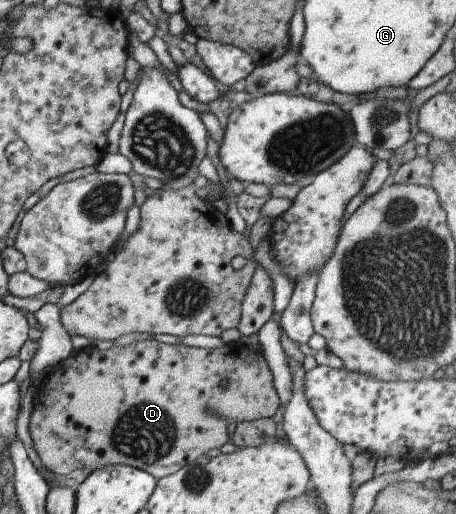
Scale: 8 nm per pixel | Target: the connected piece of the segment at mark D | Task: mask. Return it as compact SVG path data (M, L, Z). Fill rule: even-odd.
M155 340L140 341L134 345L124 347L112 347L100 351L95 347L87 347L87 349L79 349L77 353L72 353L67 357L67 361L63 365L51 366L51 370L45 375L43 382L37 387L34 394L34 404L29 421L29 437L33 443L33 448L38 449L40 459L46 471L57 475L67 475L71 471L77 469L94 470L106 466L130 466L148 475L151 475L156 481L170 475L189 463L195 462L195 459L202 457L211 449L218 449L228 441L227 424L231 421L241 422L246 420L257 420L260 418L271 418L280 405L277 393L273 387L272 375L268 369L265 359L261 352L257 352L247 347L236 344L225 344L218 349L199 349L195 347L187 347L179 345L165 345L157 343ZM225 379L227 385L219 387L219 381ZM207 406L212 414L205 412L204 407Z

